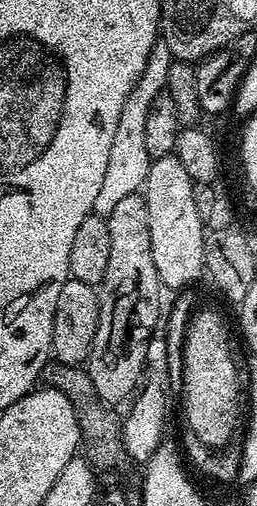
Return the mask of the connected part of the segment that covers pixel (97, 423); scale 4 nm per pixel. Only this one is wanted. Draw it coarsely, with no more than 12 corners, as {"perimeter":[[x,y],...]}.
{"perimeter":[[52,359],[47,388],[78,419],[84,460],[101,474],[126,472],[121,422],[87,368]]}

